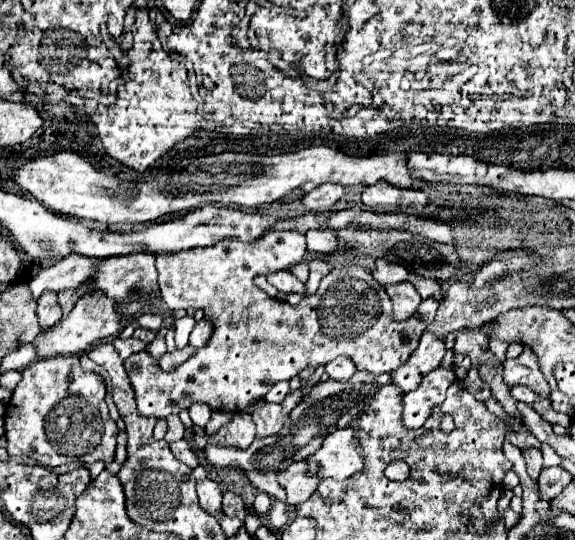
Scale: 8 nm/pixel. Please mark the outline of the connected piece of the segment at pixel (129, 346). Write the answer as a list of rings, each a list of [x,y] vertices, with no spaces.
[[[117,338],[117,340],[113,342],[113,346],[115,346],[115,350],[121,354],[121,358],[129,358],[131,354],[149,348],[149,344],[143,342],[143,340],[139,340],[139,338],[127,338],[127,340]]]

